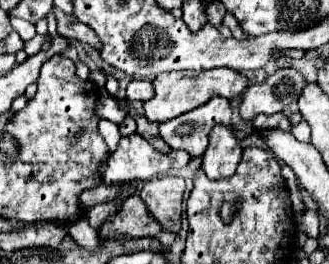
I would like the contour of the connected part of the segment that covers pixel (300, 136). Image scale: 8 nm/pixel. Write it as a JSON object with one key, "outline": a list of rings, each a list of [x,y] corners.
{"outline":[[[301,120],[296,125],[292,126],[291,133],[301,142],[309,142],[311,138],[311,129],[305,120]]]}

